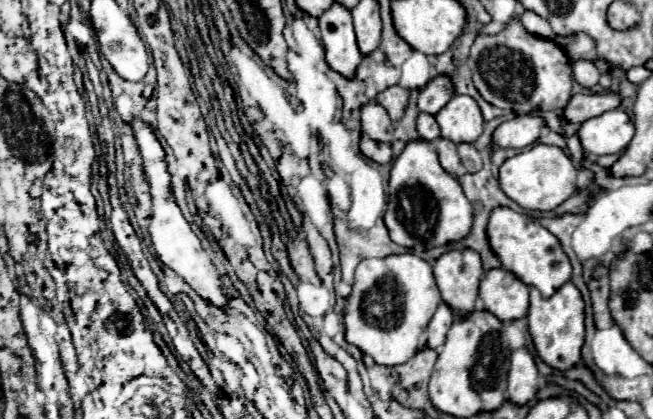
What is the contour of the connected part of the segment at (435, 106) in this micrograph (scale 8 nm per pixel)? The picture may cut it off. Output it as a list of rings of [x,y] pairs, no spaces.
[[[436,76],[434,80],[430,80],[418,96],[418,110],[420,112],[428,112],[428,114],[436,114],[440,108],[444,108],[448,104],[448,100],[452,98],[454,88],[452,88],[452,80],[448,76]]]

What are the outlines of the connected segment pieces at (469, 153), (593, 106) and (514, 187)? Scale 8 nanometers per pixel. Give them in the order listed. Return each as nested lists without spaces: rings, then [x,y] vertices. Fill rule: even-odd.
[[[460,144],[460,146],[458,146],[458,156],[460,156],[464,168],[466,168],[470,174],[474,174],[474,172],[478,172],[478,170],[482,168],[482,158],[480,158],[478,150],[476,150],[472,144]]]
[[[616,92],[608,94],[574,94],[564,106],[562,118],[566,122],[582,124],[594,116],[600,116],[606,110],[614,110],[620,106],[620,96]]]
[[[536,144],[528,150],[518,152],[500,166],[498,182],[502,192],[524,210],[548,212],[558,208],[566,198],[576,192],[576,168],[570,158],[558,148],[548,144]]]

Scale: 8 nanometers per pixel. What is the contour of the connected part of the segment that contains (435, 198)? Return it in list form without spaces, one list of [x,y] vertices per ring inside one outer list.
[[[416,140],[404,148],[404,152],[394,160],[388,186],[384,222],[396,244],[422,254],[424,250],[458,242],[472,230],[472,204],[464,196],[458,180],[444,172],[438,154],[428,146],[428,142]]]

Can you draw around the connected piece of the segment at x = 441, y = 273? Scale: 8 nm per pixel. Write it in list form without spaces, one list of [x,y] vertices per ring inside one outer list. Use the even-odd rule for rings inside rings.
[[[450,250],[434,262],[434,278],[440,296],[450,308],[456,308],[460,316],[474,312],[482,276],[484,268],[474,250]]]

